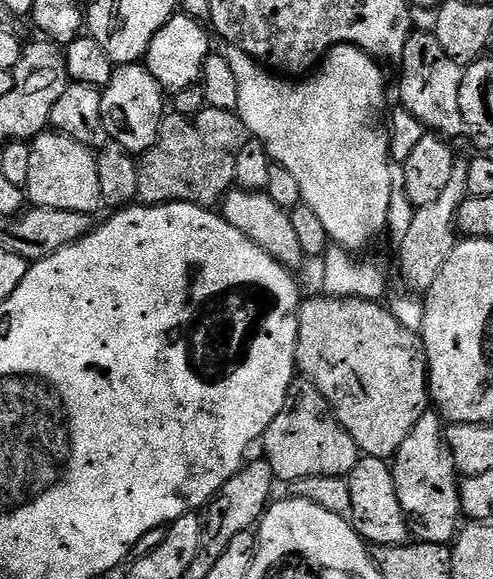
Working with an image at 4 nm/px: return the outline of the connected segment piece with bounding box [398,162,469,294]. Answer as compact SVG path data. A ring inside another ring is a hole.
M457 162L454 166L454 174L450 174L450 183L446 186L445 192L433 205L416 210L410 231L398 245L400 276L404 279L405 286L409 288L405 288L409 293L427 294L430 286L434 286L434 278L438 278L442 266L446 266L450 254L458 243L456 215L467 199L469 199L468 166L467 163Z

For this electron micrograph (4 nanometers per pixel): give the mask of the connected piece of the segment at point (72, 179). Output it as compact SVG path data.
M55 130L41 132L31 141L30 147L30 178L26 185L26 196L35 207L78 210L89 214L101 211L98 166L93 149Z

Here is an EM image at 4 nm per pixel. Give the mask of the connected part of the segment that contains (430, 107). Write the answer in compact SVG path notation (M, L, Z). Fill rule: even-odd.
M413 31L406 42L406 50L402 57L404 69L400 72L399 103L418 122L422 122L429 133L445 138L464 136L464 123L460 109L460 87L464 77L464 68L442 50L438 38L432 32Z

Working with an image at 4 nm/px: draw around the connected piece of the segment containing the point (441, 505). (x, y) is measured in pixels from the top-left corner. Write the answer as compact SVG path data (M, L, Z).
M429 410L418 418L418 426L410 430L410 438L402 442L390 467L411 535L421 544L451 545L462 528L460 480L448 445L446 424L439 412Z

